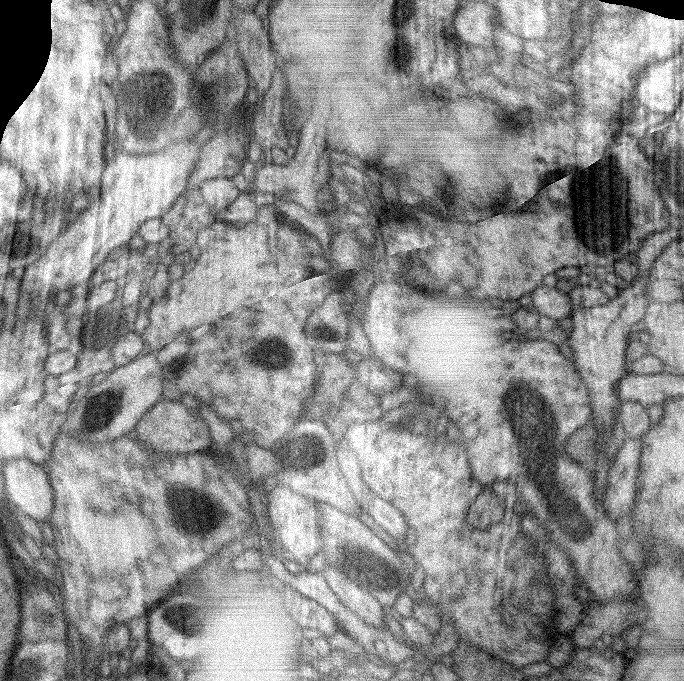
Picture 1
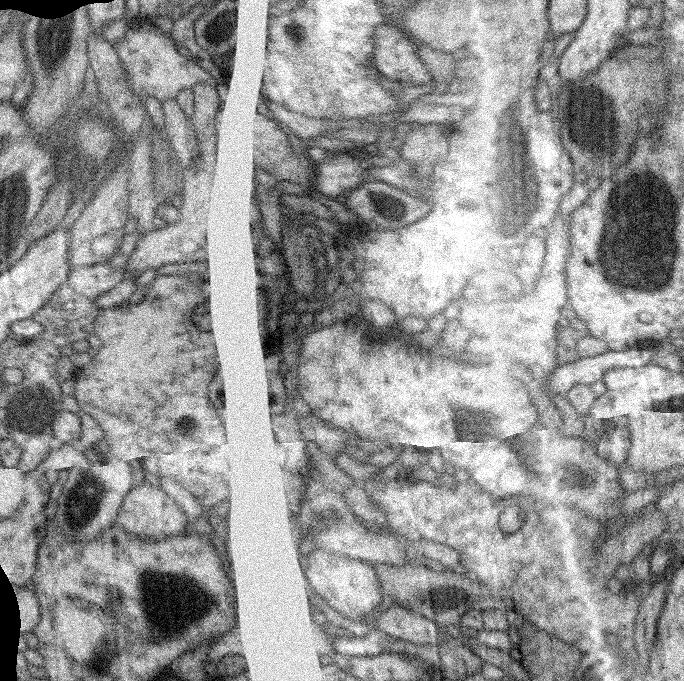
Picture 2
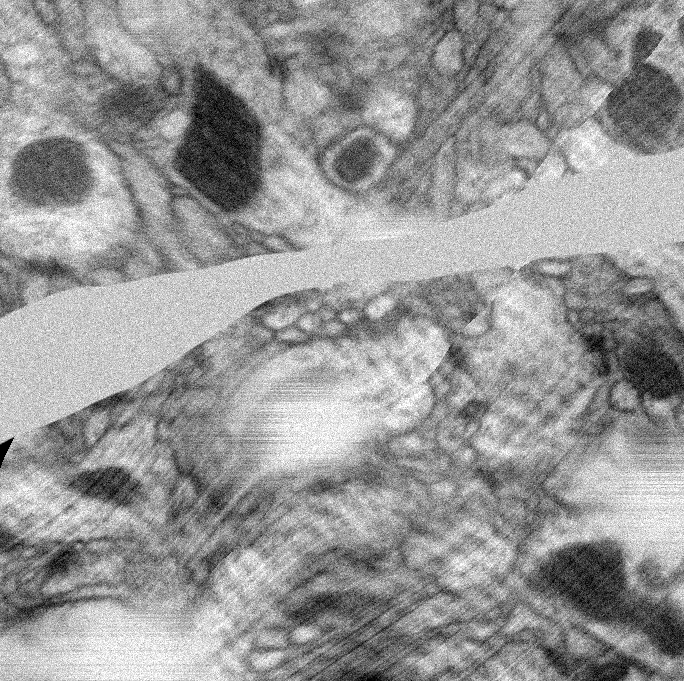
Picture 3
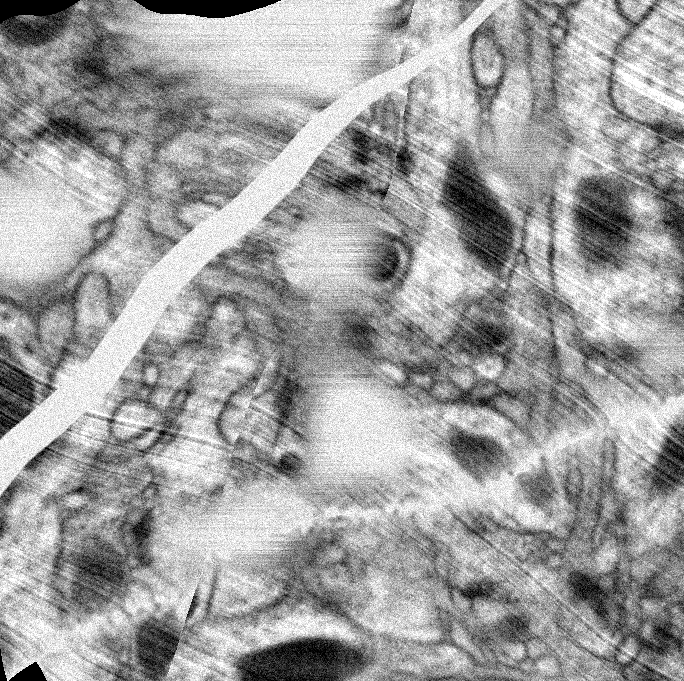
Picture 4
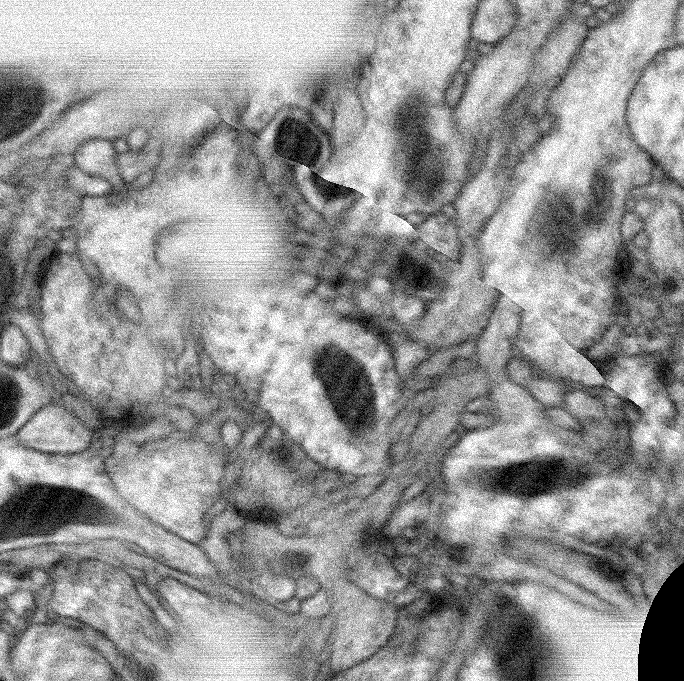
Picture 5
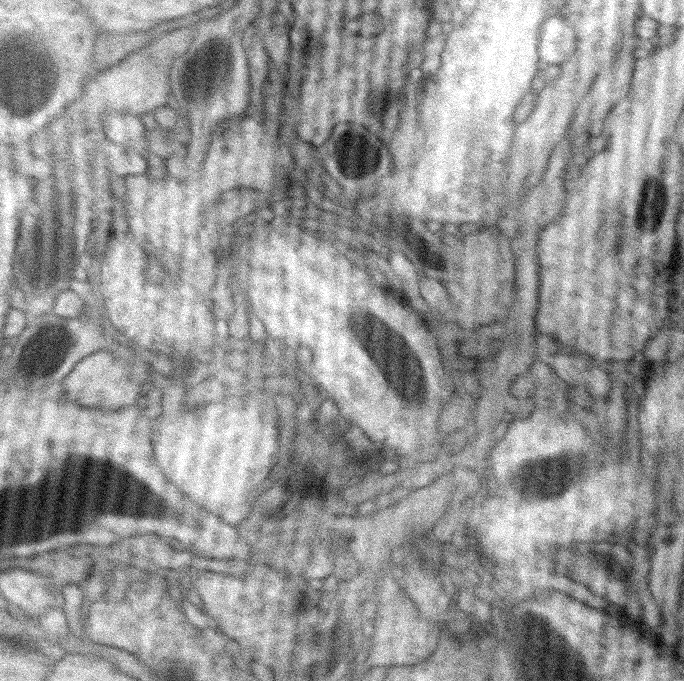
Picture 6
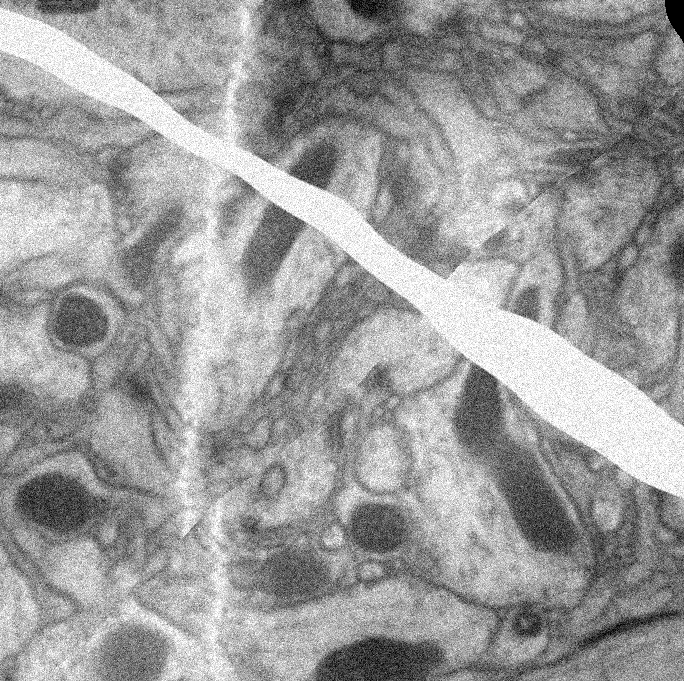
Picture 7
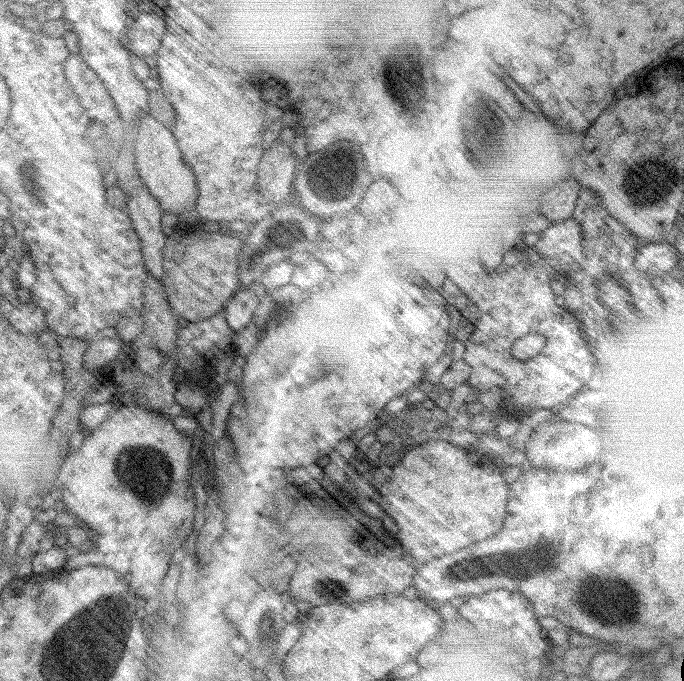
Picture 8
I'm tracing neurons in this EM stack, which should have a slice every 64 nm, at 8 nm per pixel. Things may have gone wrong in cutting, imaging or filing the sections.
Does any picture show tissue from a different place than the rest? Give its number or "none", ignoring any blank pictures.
none

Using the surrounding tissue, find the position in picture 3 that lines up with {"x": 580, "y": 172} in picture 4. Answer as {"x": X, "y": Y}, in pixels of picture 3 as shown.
{"x": 64, "y": 132}

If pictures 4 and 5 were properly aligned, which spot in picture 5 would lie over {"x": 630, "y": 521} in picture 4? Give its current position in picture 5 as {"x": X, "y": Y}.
{"x": 453, "y": 494}

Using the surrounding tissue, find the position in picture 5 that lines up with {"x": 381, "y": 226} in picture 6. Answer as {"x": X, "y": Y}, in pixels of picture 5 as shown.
{"x": 362, "y": 250}

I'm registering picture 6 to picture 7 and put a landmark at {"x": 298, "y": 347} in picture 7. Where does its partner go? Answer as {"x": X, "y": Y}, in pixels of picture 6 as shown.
{"x": 282, "y": 359}

